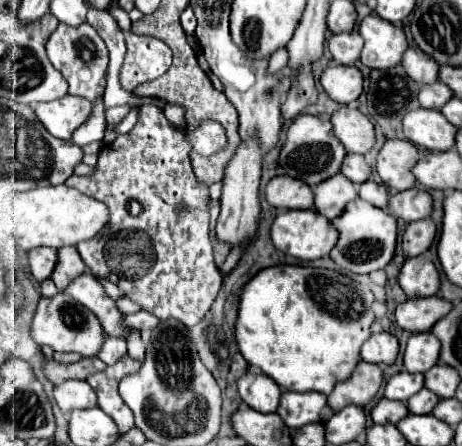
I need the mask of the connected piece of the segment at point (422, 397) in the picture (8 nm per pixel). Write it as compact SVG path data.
M423 388L421 392L417 392L415 396L411 396L411 398L407 400L407 406L409 406L409 412L411 412L411 414L431 414L439 400L441 400L441 398L439 398L437 394L433 394L431 390Z

